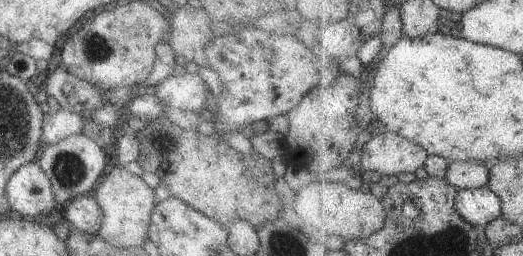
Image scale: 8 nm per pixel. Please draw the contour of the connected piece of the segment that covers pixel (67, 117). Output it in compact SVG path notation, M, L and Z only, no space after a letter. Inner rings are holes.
M58 109L43 115L40 135L41 146L60 142L67 136L82 134L83 121L79 113Z

